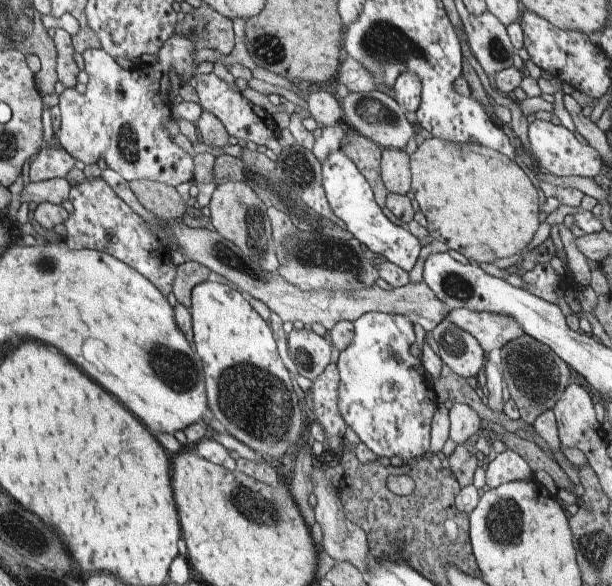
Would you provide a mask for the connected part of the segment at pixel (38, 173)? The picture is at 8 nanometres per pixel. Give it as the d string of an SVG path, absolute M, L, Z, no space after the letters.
M60 129L57 131L57 133L54 131L54 144L49 144L47 147L41 148L35 161L31 163L31 182L52 180L53 178L65 178L67 177L67 173L69 173L71 169L75 168L74 165L76 159L73 158L72 155L69 155L69 152L60 144L58 139L59 133Z

